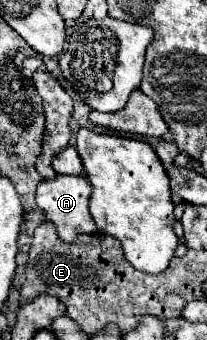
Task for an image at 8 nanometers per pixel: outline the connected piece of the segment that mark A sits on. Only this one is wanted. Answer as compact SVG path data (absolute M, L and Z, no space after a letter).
M55 176L53 180L43 180L37 186L37 206L45 212L47 220L51 220L65 242L75 242L81 234L97 232L97 226L89 214L89 196L91 196L91 182L87 176Z

